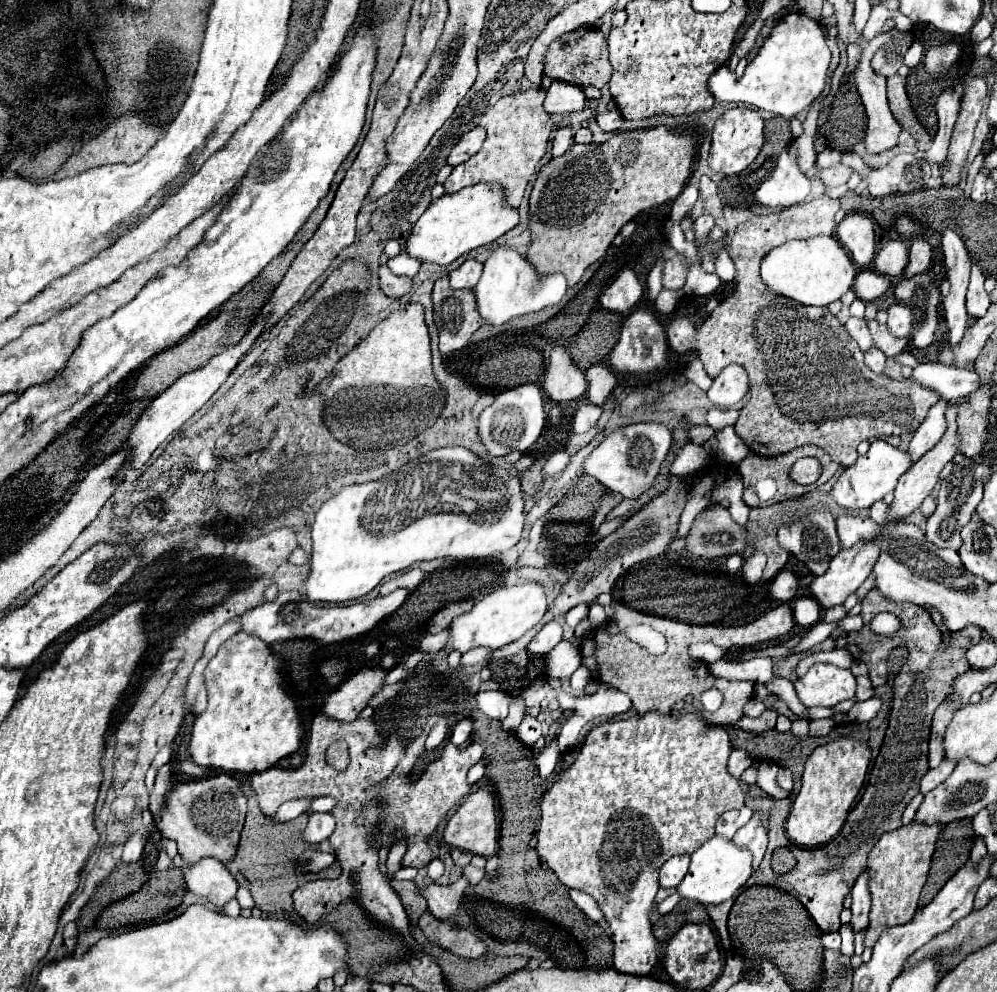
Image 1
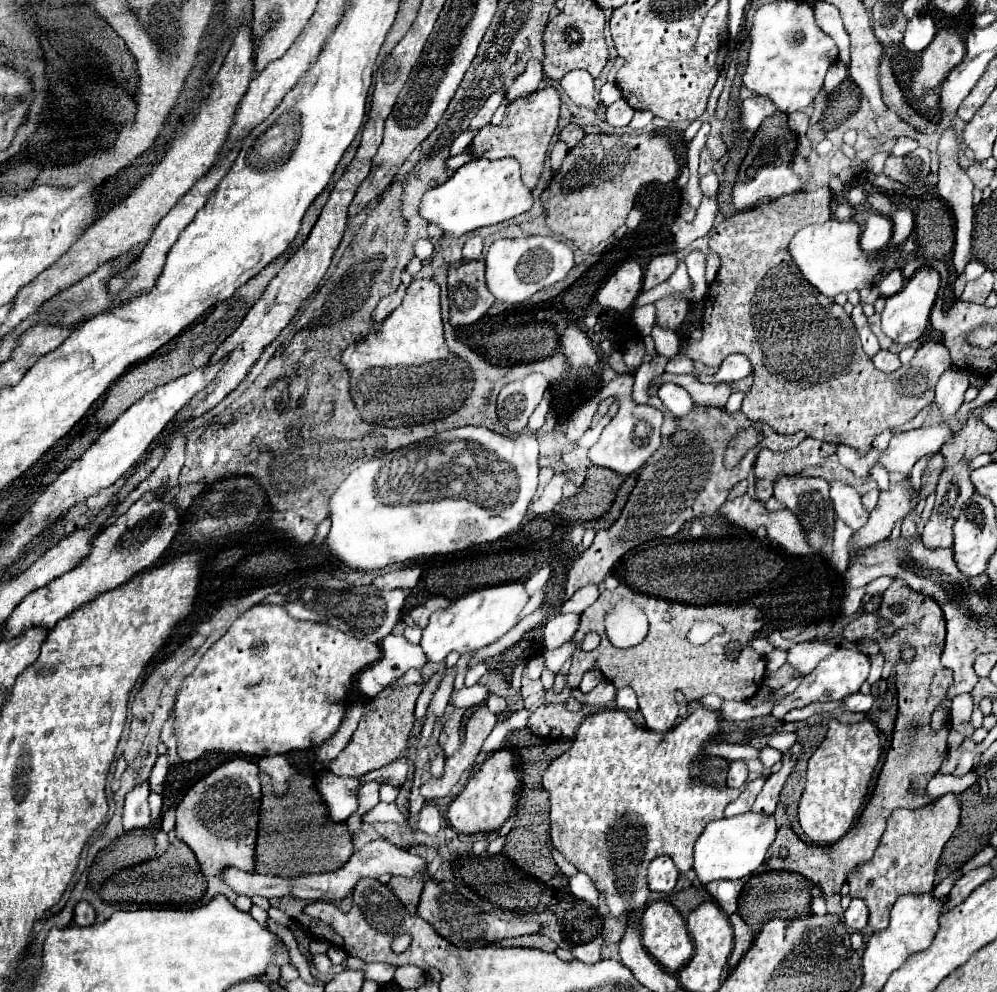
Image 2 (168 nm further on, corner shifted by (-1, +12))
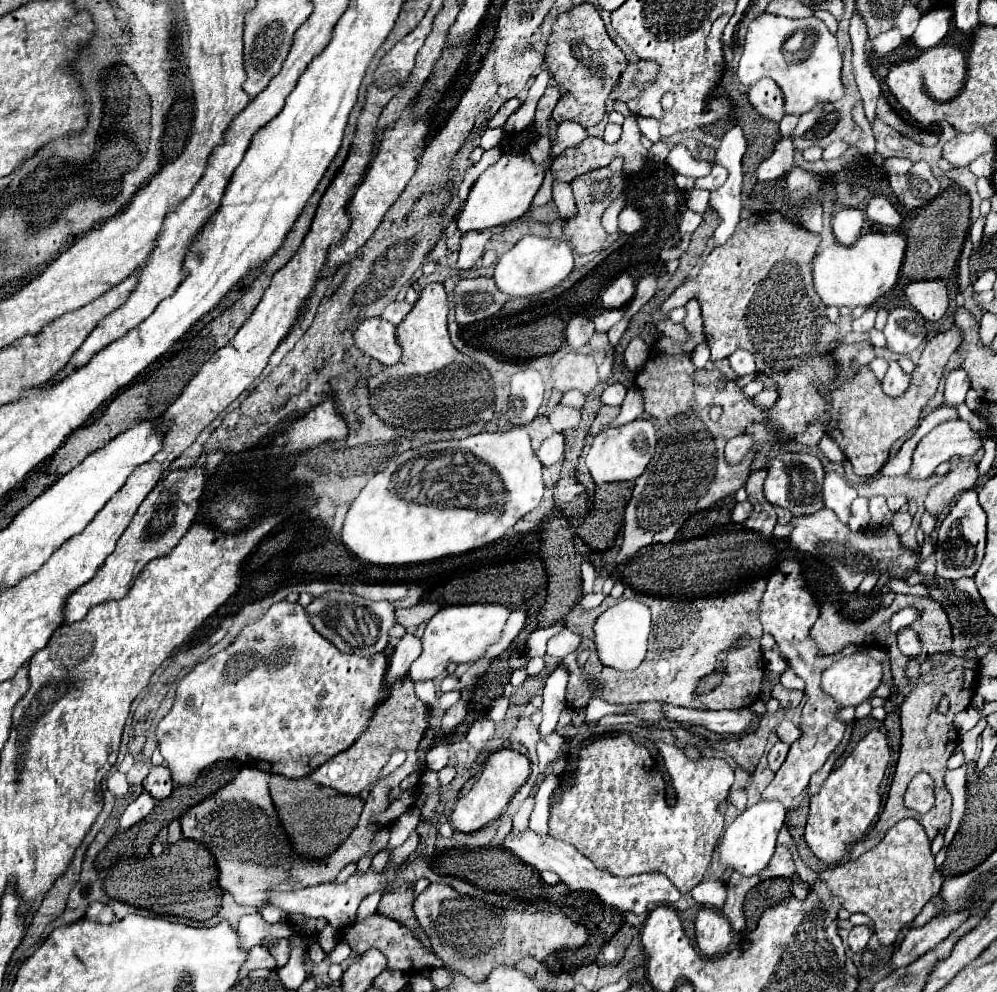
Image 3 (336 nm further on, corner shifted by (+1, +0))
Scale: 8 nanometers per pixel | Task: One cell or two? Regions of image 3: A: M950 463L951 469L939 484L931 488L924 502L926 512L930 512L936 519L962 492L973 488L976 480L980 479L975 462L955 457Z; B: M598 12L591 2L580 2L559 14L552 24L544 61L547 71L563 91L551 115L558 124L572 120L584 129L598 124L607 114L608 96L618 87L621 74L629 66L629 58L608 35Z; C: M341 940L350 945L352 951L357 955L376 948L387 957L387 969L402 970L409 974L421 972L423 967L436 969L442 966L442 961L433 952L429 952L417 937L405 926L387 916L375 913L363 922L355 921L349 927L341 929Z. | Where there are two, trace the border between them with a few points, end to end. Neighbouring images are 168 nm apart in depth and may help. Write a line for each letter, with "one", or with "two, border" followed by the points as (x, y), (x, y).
A: one
B: one
C: one

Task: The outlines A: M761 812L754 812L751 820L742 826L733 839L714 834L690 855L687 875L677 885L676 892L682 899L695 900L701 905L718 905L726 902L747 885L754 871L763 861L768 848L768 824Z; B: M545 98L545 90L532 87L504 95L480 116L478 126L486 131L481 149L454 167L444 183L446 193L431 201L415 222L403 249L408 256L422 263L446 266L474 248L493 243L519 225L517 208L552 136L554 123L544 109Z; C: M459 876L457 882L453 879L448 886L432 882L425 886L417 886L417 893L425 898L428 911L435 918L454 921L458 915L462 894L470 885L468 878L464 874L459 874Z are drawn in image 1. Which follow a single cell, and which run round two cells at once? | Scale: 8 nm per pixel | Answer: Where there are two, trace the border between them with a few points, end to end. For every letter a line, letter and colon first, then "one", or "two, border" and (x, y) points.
A: two, border (731, 839), (746, 847), (752, 854), (751, 866), (754, 870)
B: two, border (446, 193), (451, 193), (471, 184), (497, 182), (505, 192), (505, 200), (516, 208)
C: one

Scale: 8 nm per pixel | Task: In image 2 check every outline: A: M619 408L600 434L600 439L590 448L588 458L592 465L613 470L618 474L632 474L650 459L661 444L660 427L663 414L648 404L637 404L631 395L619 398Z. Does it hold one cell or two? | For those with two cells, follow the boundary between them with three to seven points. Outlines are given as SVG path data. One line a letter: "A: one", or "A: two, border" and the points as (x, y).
A: one

